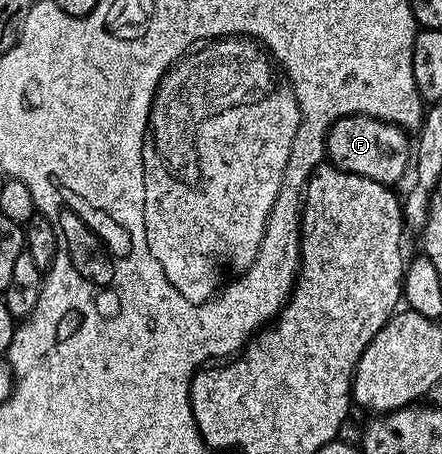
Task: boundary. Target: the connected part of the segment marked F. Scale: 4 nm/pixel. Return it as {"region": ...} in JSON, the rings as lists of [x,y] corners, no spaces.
{"region":[[[346,115],[342,119],[337,119],[330,126],[329,133],[326,134],[326,159],[334,167],[341,171],[356,173],[360,177],[368,177],[377,183],[395,185],[402,178],[407,178],[408,168],[412,163],[412,139],[410,139],[403,128],[397,127],[395,123],[386,123],[383,119],[373,119],[371,115]]]}

